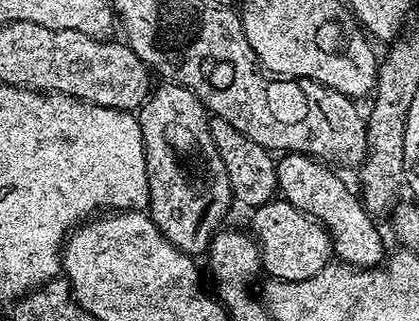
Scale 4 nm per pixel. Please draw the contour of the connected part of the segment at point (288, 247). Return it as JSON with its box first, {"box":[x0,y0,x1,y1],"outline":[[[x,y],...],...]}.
{"box":[250,199,332,280],"outline":[[[272,199],[268,205],[258,206],[251,217],[250,232],[259,247],[262,272],[277,280],[309,279],[332,260],[331,236],[311,217],[306,217],[288,201]]]}

